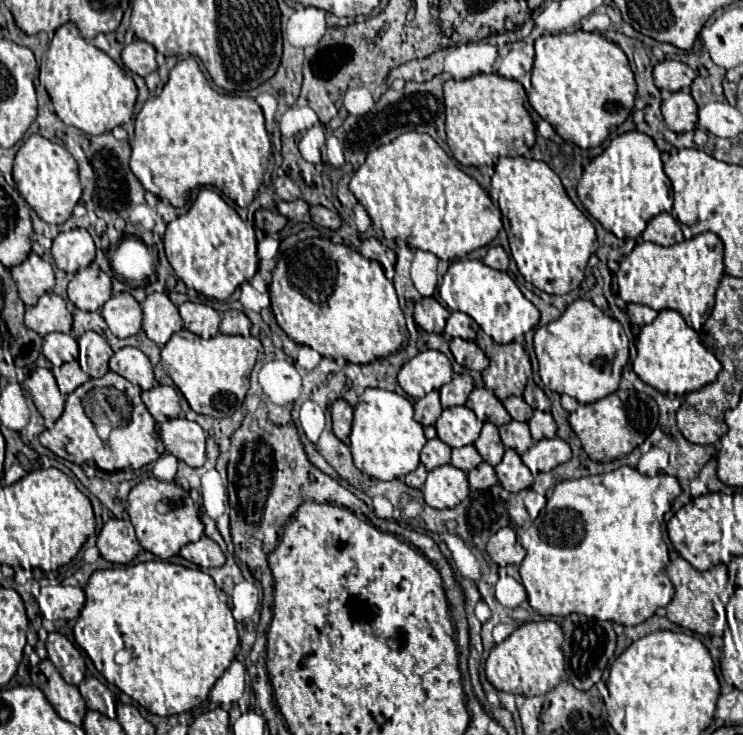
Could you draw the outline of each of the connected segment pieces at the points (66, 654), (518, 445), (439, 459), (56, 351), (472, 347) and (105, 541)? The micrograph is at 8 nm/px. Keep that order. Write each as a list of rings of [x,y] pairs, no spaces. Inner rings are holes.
[[[58,632],[48,634],[45,647],[48,659],[57,666],[63,680],[69,684],[81,684],[85,674],[85,662],[79,648]]]
[[[513,420],[513,422],[505,424],[505,426],[501,426],[499,434],[501,434],[501,442],[505,444],[505,448],[515,450],[519,456],[523,456],[533,446],[529,426],[525,422]]]
[[[433,438],[421,450],[421,464],[427,470],[435,470],[439,466],[449,464],[449,460],[451,460],[449,454],[451,454],[451,448],[447,444],[443,444],[439,438]]]
[[[51,332],[43,336],[43,356],[59,368],[63,362],[75,360],[78,358],[77,340],[70,334],[61,334],[61,332]]]
[[[453,338],[449,342],[449,346],[451,346],[451,352],[453,352],[455,362],[459,366],[463,366],[467,370],[477,370],[477,372],[483,372],[489,366],[487,356],[483,354],[483,350],[475,342]]]
[[[111,518],[103,524],[97,536],[97,548],[101,556],[113,564],[129,564],[141,550],[131,522],[119,518]]]

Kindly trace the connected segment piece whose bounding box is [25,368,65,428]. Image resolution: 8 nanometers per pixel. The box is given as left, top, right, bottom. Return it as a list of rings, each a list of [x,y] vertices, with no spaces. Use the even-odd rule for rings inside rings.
[[[35,368],[25,380],[25,390],[31,394],[39,414],[45,418],[45,426],[51,428],[63,414],[65,396],[59,392],[53,374],[47,368]]]

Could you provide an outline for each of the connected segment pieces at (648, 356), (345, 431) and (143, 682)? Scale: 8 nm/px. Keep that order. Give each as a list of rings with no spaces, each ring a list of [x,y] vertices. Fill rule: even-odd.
[[[661,310],[659,316],[641,328],[637,336],[637,358],[633,360],[635,374],[663,394],[687,396],[711,384],[721,372],[721,364],[711,350],[707,350],[699,334],[685,324],[679,312]]]
[[[335,400],[331,406],[331,418],[333,418],[333,432],[335,436],[349,444],[349,432],[351,432],[351,422],[353,422],[353,408],[345,400]]]
[[[151,560],[151,562],[141,562],[141,564],[133,564],[133,566],[111,568],[111,570],[97,570],[97,572],[91,574],[89,584],[85,586],[85,598],[87,598],[87,602],[85,602],[85,606],[83,606],[81,614],[79,614],[79,620],[75,624],[75,630],[73,630],[75,632],[75,643],[80,649],[87,652],[87,656],[91,658],[91,662],[95,664],[95,668],[105,676],[105,680],[109,684],[115,684],[119,690],[123,690],[127,696],[131,696],[147,712],[157,714],[157,716],[163,716],[163,718],[165,716],[173,716],[173,714],[181,714],[181,712],[199,708],[207,700],[209,690],[213,688],[213,684],[217,682],[217,678],[235,660],[237,646],[239,646],[239,634],[237,634],[235,620],[231,616],[231,610],[229,610],[227,602],[222,597],[221,590],[217,588],[215,582],[213,582],[213,578],[209,574],[201,572],[199,568],[185,568],[185,566],[177,566],[177,564],[163,562],[163,560]],[[121,650],[127,650],[129,652],[129,658],[123,664],[119,664],[115,660],[115,656]]]

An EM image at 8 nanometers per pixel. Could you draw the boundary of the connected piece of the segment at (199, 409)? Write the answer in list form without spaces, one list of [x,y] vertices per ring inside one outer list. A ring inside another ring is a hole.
[[[179,330],[161,350],[161,364],[197,414],[229,418],[243,404],[249,390],[249,374],[257,362],[259,348],[261,342],[253,336],[215,334],[209,340],[203,340],[189,330]]]

